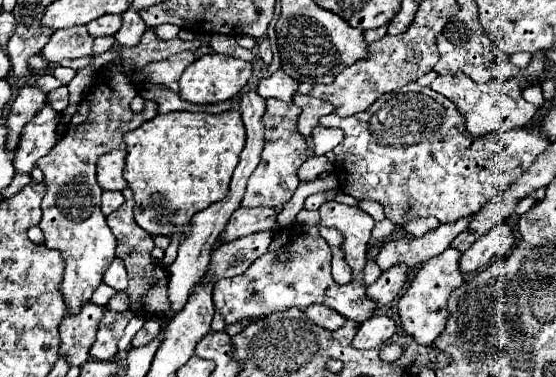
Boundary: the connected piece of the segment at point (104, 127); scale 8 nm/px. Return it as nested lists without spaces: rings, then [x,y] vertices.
[[[147,29],[137,47],[121,49],[121,45],[115,45],[113,49],[121,51],[123,61],[115,61],[109,67],[99,69],[91,91],[79,103],[79,111],[73,115],[71,123],[67,125],[63,139],[45,157],[37,161],[37,167],[45,173],[45,183],[47,183],[47,193],[41,203],[43,219],[39,227],[45,233],[45,247],[57,249],[65,257],[67,267],[59,291],[63,295],[69,315],[77,315],[81,311],[81,305],[85,305],[91,299],[93,291],[103,283],[103,273],[107,271],[109,263],[115,259],[117,241],[107,225],[105,215],[101,213],[103,189],[99,187],[95,177],[97,157],[113,149],[125,149],[123,135],[127,131],[137,129],[145,121],[153,119],[159,109],[157,103],[145,103],[141,113],[133,113],[129,109],[133,81],[125,81],[125,69],[145,67],[151,61],[151,55],[155,55],[155,61],[161,61],[179,51],[195,51],[203,47],[203,43],[209,45],[209,39],[211,37],[205,39],[195,37],[191,43],[181,39],[159,41],[153,29]]]

